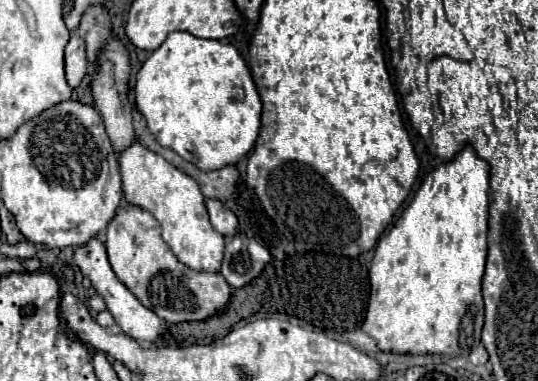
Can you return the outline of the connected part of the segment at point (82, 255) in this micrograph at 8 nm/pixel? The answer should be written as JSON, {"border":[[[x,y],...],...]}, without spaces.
{"border":[[[90,238],[86,244],[78,246],[74,250],[74,256],[72,256],[72,262],[74,266],[86,276],[90,278],[92,286],[96,288],[96,292],[104,298],[106,302],[106,310],[114,316],[116,324],[134,340],[142,340],[142,342],[158,342],[160,336],[164,334],[166,330],[166,324],[152,312],[148,310],[114,274],[110,262],[108,262],[108,256],[106,256],[106,248],[104,248],[104,242],[100,238]]]}

